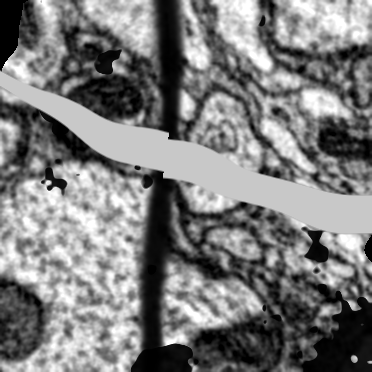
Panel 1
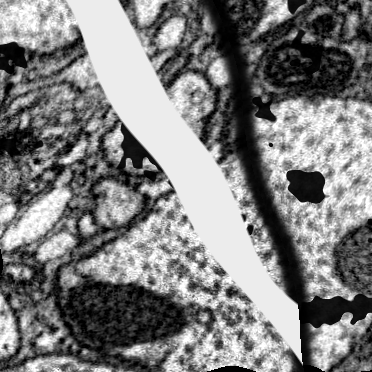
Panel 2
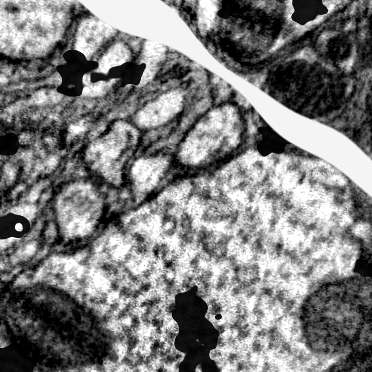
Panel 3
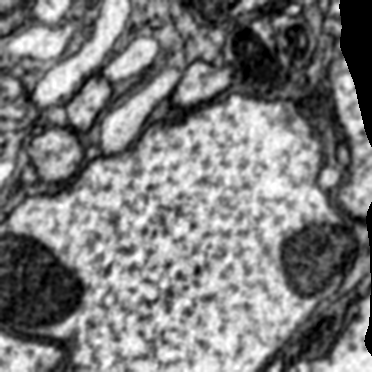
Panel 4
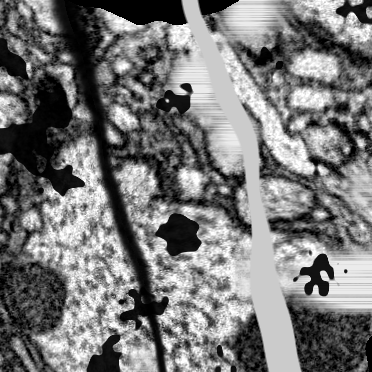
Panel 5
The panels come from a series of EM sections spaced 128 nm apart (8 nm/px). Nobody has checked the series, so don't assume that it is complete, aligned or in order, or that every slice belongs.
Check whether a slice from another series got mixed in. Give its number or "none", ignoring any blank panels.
none

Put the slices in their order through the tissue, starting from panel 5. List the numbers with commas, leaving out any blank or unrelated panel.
5, 4, 3, 2, 1

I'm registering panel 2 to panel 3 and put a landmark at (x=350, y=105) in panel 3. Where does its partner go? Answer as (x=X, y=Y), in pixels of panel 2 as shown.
(x=354, y=71)

